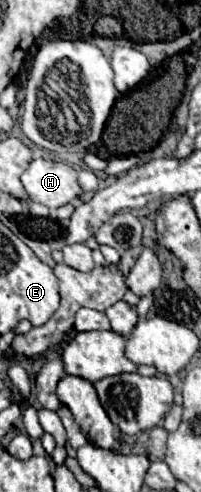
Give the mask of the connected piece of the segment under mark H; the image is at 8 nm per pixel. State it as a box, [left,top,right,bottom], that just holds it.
[21,158,83,208]

